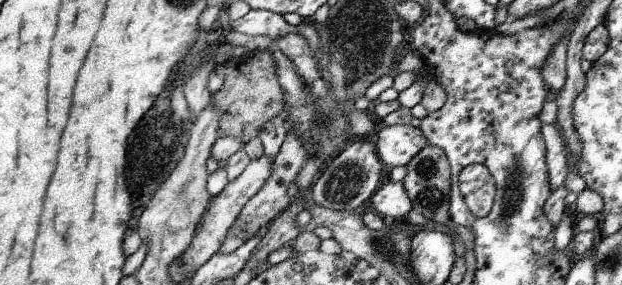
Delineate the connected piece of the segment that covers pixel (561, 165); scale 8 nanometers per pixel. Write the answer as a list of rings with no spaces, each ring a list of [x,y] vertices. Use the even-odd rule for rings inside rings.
[[[542,125],[542,137],[546,147],[546,162],[548,171],[548,183],[550,193],[554,193],[558,187],[562,187],[566,173],[568,173],[568,155],[562,141],[562,135],[554,125]]]

